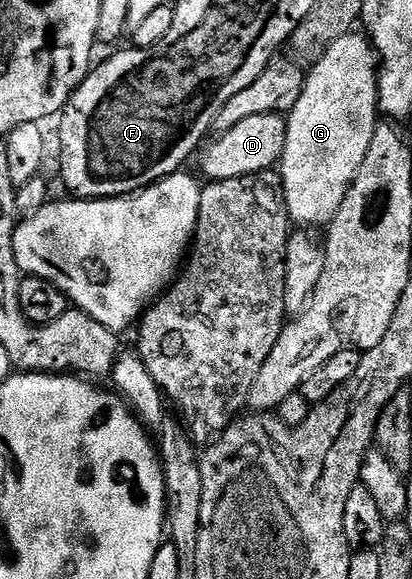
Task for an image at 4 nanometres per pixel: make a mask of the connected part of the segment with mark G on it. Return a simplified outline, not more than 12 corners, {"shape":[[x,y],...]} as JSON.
{"shape":[[377,51],[308,67],[279,163],[294,227],[339,212],[379,125]]}

